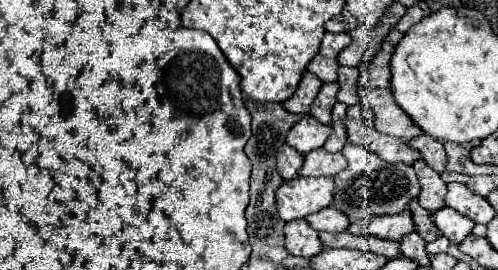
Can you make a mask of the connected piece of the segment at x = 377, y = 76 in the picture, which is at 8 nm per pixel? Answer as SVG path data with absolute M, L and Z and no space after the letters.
M392 29L386 39L380 45L380 51L376 53L376 57L364 65L362 69L362 77L360 77L360 85L366 87L390 87L390 57L394 47L398 45L398 41L402 39L402 33L398 33L396 29Z

